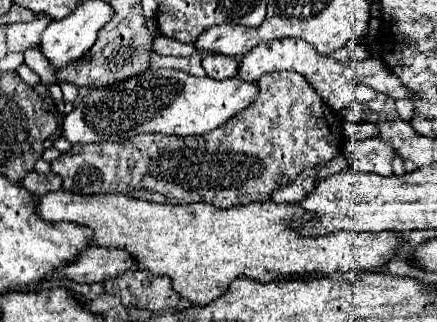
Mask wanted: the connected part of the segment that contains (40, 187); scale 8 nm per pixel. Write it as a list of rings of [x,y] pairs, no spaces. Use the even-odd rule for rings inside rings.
[[[29,172],[23,182],[21,182],[31,194],[41,196],[49,190],[61,190],[61,178],[57,174],[39,174],[39,172]]]

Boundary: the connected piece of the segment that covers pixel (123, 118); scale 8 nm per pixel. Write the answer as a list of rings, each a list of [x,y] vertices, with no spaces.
[[[171,68],[145,70],[143,74],[123,82],[95,88],[89,96],[85,96],[63,118],[63,138],[67,136],[71,144],[93,144],[121,142],[147,132],[201,136],[219,128],[231,116],[247,108],[253,96],[257,96],[257,84],[249,84],[239,78],[213,80],[209,76],[195,78],[187,72]]]

